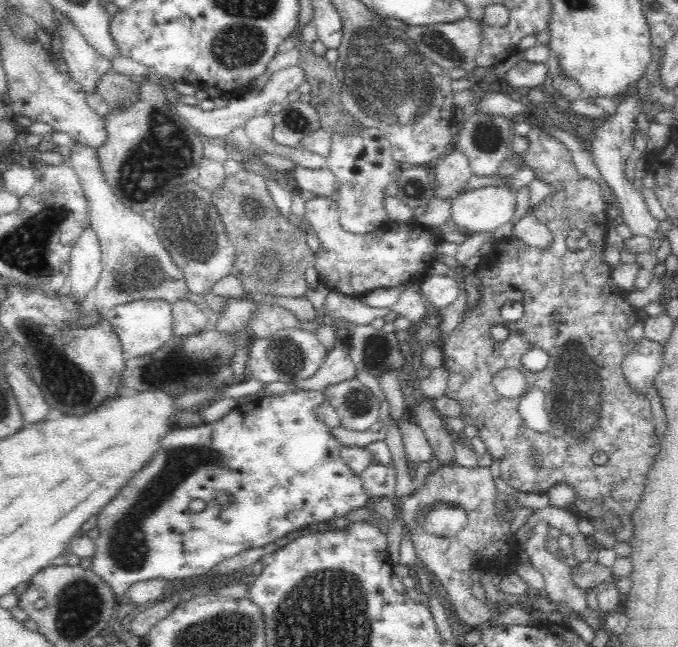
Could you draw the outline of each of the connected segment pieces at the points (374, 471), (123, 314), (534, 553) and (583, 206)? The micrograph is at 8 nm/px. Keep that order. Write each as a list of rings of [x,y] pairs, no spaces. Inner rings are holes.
[[[370,464],[360,475],[364,489],[373,499],[388,497],[396,498],[397,474],[392,467],[382,464]]]
[[[138,298],[130,302],[120,303],[107,313],[113,331],[122,341],[126,354],[138,356],[150,354],[160,348],[173,334],[173,310],[167,300],[159,298]]]
[[[537,521],[528,532],[524,551],[528,554],[533,567],[545,578],[545,588],[549,598],[581,613],[582,619],[596,630],[598,620],[595,610],[590,610],[586,604],[586,593],[572,585],[572,567],[564,564],[550,554],[545,546],[546,537],[551,527],[544,521]]]
[[[534,128],[532,130],[532,134],[526,135],[526,138],[528,139],[529,147],[528,147],[527,151],[523,152],[522,154],[520,154],[518,156],[518,159],[519,159],[518,163],[520,164],[521,169],[523,169],[523,168],[530,169],[530,171],[532,171],[532,175],[534,175],[534,179],[544,182],[544,184],[548,185],[548,189],[550,189],[550,192],[547,195],[547,198],[544,198],[544,201],[538,206],[538,209],[536,209],[536,212],[534,213],[534,215],[538,219],[538,221],[540,221],[542,224],[546,225],[549,228],[550,234],[552,235],[552,242],[550,242],[550,244],[548,244],[548,246],[545,246],[544,248],[536,248],[536,247],[528,246],[527,244],[524,244],[523,242],[520,242],[519,240],[516,240],[513,236],[511,236],[509,238],[503,238],[502,240],[494,241],[491,244],[487,254],[485,254],[484,256],[481,256],[481,261],[477,264],[477,268],[475,270],[475,273],[478,274],[478,276],[480,276],[480,278],[482,278],[482,282],[484,283],[484,292],[483,292],[483,297],[482,297],[482,304],[479,307],[476,307],[473,310],[473,312],[470,312],[470,313],[464,312],[462,322],[459,323],[459,325],[457,326],[457,329],[454,330],[454,332],[450,335],[450,338],[443,344],[443,350],[442,351],[443,351],[444,356],[445,356],[445,359],[444,359],[445,367],[448,370],[450,370],[450,372],[451,372],[449,379],[448,379],[448,382],[446,384],[446,388],[445,388],[445,398],[452,398],[452,400],[456,400],[456,402],[458,402],[458,405],[460,406],[460,409],[461,409],[461,412],[460,412],[460,415],[458,416],[458,418],[461,418],[462,420],[464,420],[464,425],[476,426],[476,428],[478,428],[477,437],[480,440],[482,440],[482,443],[485,445],[485,448],[487,449],[489,454],[492,455],[492,457],[500,465],[500,477],[499,478],[504,480],[504,482],[508,483],[508,485],[510,485],[512,488],[516,489],[516,491],[522,491],[522,492],[526,492],[526,493],[534,492],[534,493],[540,494],[540,495],[541,494],[548,494],[549,491],[552,490],[552,488],[556,488],[556,486],[562,486],[562,484],[564,484],[565,486],[570,486],[570,488],[572,488],[572,491],[574,491],[574,494],[575,494],[576,499],[577,499],[575,502],[570,504],[571,512],[573,512],[573,514],[577,518],[584,518],[584,520],[589,520],[590,524],[592,524],[592,533],[588,536],[589,542],[592,544],[594,549],[602,548],[602,549],[611,549],[612,550],[612,549],[616,548],[616,546],[618,546],[618,544],[622,544],[622,542],[630,544],[630,542],[632,542],[632,540],[634,540],[634,528],[633,528],[633,524],[635,521],[634,512],[637,509],[637,506],[640,502],[640,496],[642,494],[642,490],[644,489],[643,485],[645,484],[645,478],[649,474],[650,468],[652,468],[652,466],[656,460],[656,456],[659,454],[659,452],[661,450],[661,440],[660,440],[660,436],[658,435],[658,426],[656,426],[656,423],[654,423],[654,416],[652,415],[650,402],[648,400],[646,400],[646,398],[644,398],[644,396],[640,397],[638,394],[635,394],[634,392],[631,391],[630,387],[627,384],[625,384],[625,376],[623,375],[623,372],[621,369],[621,364],[622,364],[623,358],[628,353],[632,352],[632,350],[634,350],[636,343],[637,343],[637,341],[634,340],[634,338],[630,338],[630,336],[628,336],[628,330],[630,330],[630,328],[632,328],[632,326],[634,326],[634,324],[636,324],[636,322],[639,321],[639,314],[638,314],[639,309],[634,308],[632,306],[632,304],[630,304],[630,302],[628,302],[628,300],[626,299],[626,296],[628,296],[628,294],[630,294],[632,292],[632,290],[626,290],[625,292],[623,292],[623,289],[620,288],[617,285],[617,282],[613,279],[613,273],[612,273],[613,268],[612,268],[612,266],[610,266],[610,264],[608,264],[608,262],[606,262],[606,260],[604,260],[603,252],[604,252],[604,249],[607,247],[606,246],[606,233],[608,232],[610,218],[608,217],[608,212],[606,211],[606,210],[608,210],[608,206],[606,206],[606,204],[604,203],[604,194],[602,194],[602,188],[600,187],[600,185],[598,183],[596,183],[596,181],[594,181],[594,179],[587,178],[586,176],[583,176],[582,174],[580,174],[580,172],[578,172],[578,168],[574,165],[574,160],[572,159],[572,154],[570,153],[570,151],[568,151],[568,149],[566,149],[564,143],[562,143],[559,139],[557,139],[553,135],[549,135],[542,128]],[[574,228],[578,228],[578,229],[582,230],[582,232],[584,232],[586,234],[586,236],[588,236],[588,238],[589,238],[589,245],[583,251],[570,251],[570,249],[568,249],[568,246],[566,245],[566,238],[568,238],[568,234],[570,234],[570,229],[574,229]],[[526,291],[528,291],[529,293],[531,293],[533,295],[533,301],[531,303],[523,303],[522,302],[523,293]],[[510,300],[512,300],[512,302],[522,302],[523,314],[519,320],[516,320],[514,322],[504,322],[504,320],[500,316],[500,307],[505,302],[508,302]],[[498,324],[508,327],[508,330],[509,330],[509,334],[508,334],[506,340],[500,341],[499,343],[496,342],[493,338],[491,338],[491,335],[489,334],[490,327],[492,327],[494,325],[498,325]],[[534,347],[542,348],[542,350],[545,350],[549,354],[549,357],[550,357],[548,366],[546,366],[546,368],[544,368],[544,370],[542,370],[542,372],[530,372],[529,370],[526,370],[522,366],[522,363],[520,362],[520,358],[522,358],[522,354],[524,354],[527,350],[530,350],[531,348],[534,348]],[[508,366],[510,368],[512,368],[512,366],[514,368],[518,368],[524,373],[524,376],[527,378],[528,391],[532,392],[532,390],[540,390],[544,394],[545,412],[548,414],[549,422],[551,422],[551,426],[549,427],[548,431],[535,432],[534,430],[531,430],[527,425],[525,425],[524,420],[522,419],[522,416],[520,415],[520,412],[519,412],[520,404],[518,404],[517,401],[506,402],[502,398],[495,395],[495,391],[492,388],[492,376],[494,376],[494,372],[498,372],[498,370],[502,370],[502,368],[506,368]],[[528,440],[536,441],[536,443],[538,443],[538,447],[540,447],[540,451],[544,452],[544,463],[546,463],[546,466],[544,466],[544,468],[542,468],[542,470],[540,470],[540,472],[538,470],[535,470],[530,465],[529,452],[528,452],[529,443],[527,442]],[[598,451],[606,452],[606,456],[608,456],[608,460],[606,460],[606,462],[604,462],[604,464],[594,464],[594,460],[592,460],[592,456],[594,456],[594,452],[598,452]],[[594,504],[601,504],[601,506],[603,506],[606,510],[614,510],[618,514],[621,514],[623,516],[624,532],[622,532],[622,534],[618,534],[618,536],[616,538],[613,538],[612,536],[605,536],[605,534],[603,534],[603,531],[600,528],[600,523],[598,523],[598,519],[596,519],[596,509],[594,509]]]

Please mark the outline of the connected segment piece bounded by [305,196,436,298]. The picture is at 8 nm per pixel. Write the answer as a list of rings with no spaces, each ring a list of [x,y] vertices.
[[[320,196],[306,202],[305,217],[320,239],[314,258],[320,282],[359,298],[378,287],[415,283],[428,275],[436,246],[431,230],[422,224],[388,220],[383,227],[372,232],[354,234],[343,228],[338,210],[332,197]]]

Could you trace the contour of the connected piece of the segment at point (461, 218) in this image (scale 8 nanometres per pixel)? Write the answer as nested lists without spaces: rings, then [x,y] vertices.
[[[484,186],[457,195],[450,208],[450,217],[459,230],[468,233],[491,234],[496,228],[509,224],[515,210],[515,195],[508,187]]]

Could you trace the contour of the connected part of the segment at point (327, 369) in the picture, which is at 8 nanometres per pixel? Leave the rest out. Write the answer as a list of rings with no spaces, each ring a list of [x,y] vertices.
[[[340,342],[328,354],[315,376],[295,384],[298,388],[313,390],[330,387],[356,379],[357,366],[351,357],[351,344]]]

